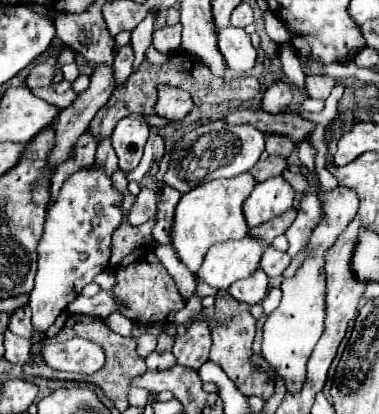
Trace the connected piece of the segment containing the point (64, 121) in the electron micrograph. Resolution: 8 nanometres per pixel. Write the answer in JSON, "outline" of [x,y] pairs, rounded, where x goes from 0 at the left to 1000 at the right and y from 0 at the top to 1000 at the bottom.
{"outline":[[[256,157],[251,176],[240,181],[230,220],[203,229],[203,239],[150,283],[150,345],[129,379],[129,399],[140,408],[182,379],[193,345],[235,307],[240,283],[251,283],[251,273],[288,244],[298,215],[303,215],[298,157]]]}

